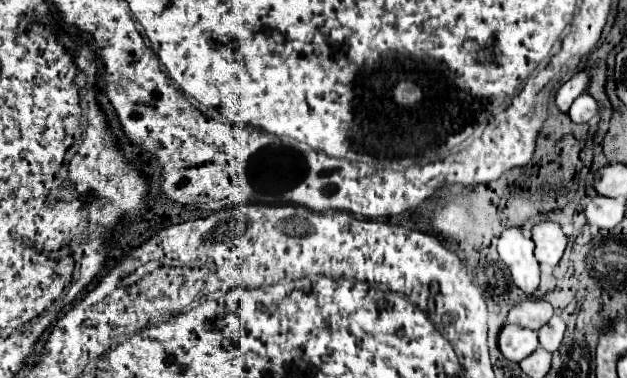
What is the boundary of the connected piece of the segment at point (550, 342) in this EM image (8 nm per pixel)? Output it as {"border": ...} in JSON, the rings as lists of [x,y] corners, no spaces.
{"border":[[[551,317],[549,323],[545,323],[539,331],[539,343],[541,347],[545,347],[545,351],[553,353],[559,349],[561,341],[563,341],[563,333],[565,333],[565,323],[561,317]]]}

